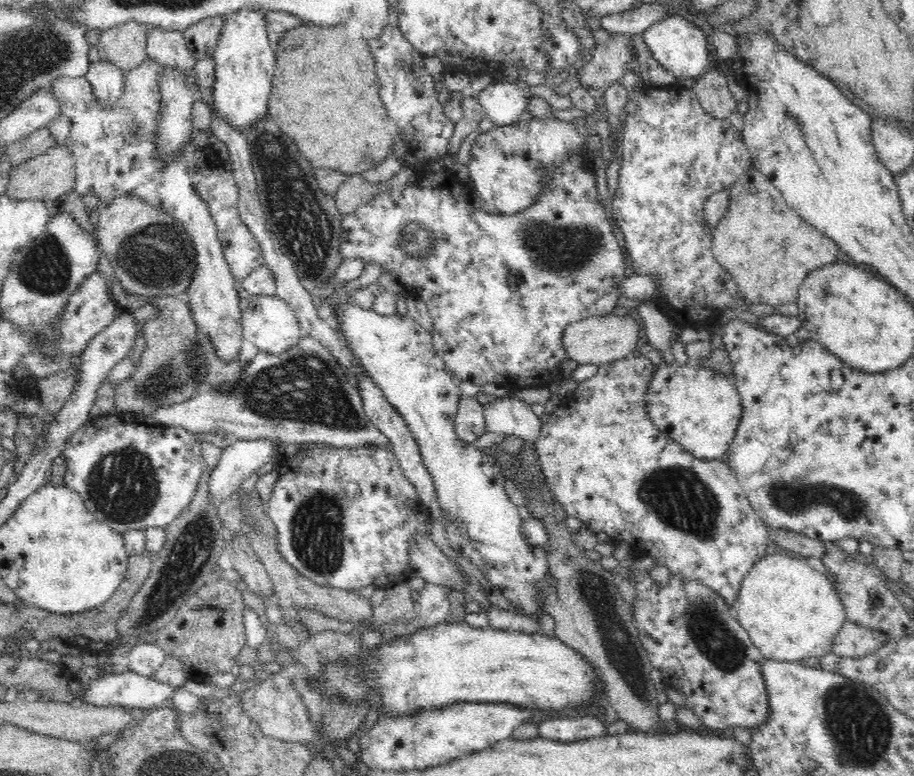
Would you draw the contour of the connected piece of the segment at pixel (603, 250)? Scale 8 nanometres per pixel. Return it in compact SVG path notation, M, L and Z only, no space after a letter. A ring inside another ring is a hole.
M586 150L568 156L562 166L554 166L554 169L549 171L549 176L543 179L545 192L539 194L539 200L527 210L522 210L522 213L510 217L497 212L489 215L482 211L480 206L474 204L470 192L464 191L463 184L457 180L453 169L439 165L428 166L424 172L420 173L415 183L382 192L374 196L368 204L362 204L356 212L344 215L341 223L341 258L359 258L368 264L380 264L385 271L392 270L411 293L426 302L426 307L434 320L431 332L434 350L443 358L447 368L454 371L462 381L470 380L478 386L492 382L506 389L546 388L556 380L564 378L559 364L562 360L568 359L567 352L562 346L566 326L586 318L612 314L618 308L617 302L621 296L618 283L626 277L627 257L618 245L610 219L607 218L607 213L610 212L608 206L598 204L596 171L591 168L590 162L591 159L586 155Z

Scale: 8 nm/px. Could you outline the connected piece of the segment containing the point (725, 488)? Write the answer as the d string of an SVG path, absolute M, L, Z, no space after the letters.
M648 357L627 358L599 365L599 369L594 376L578 383L578 386L565 396L560 396L560 403L555 411L551 412L542 425L541 433L536 440L535 450L539 463L541 464L541 472L545 476L550 492L554 495L556 502L561 504L565 514L574 516L578 520L582 520L583 526L592 532L606 532L610 540L617 544L627 545L629 556L635 559L642 559L650 556L656 560L655 566L666 566L673 574L679 575L685 580L699 580L714 592L717 592L730 607L733 606L738 598L738 592L742 584L742 580L756 562L764 558L767 554L766 544L768 544L769 526L764 524L749 503L748 497L745 495L742 485L738 482L738 478L729 464L724 459L698 459L691 456L682 445L674 442L665 434L662 434L658 427L651 421L650 414L647 413L648 404L645 403L645 394L650 379L655 376L655 368L657 366L648 359Z

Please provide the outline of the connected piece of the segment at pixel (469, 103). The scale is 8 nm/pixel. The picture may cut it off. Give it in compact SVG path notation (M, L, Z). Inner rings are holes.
M467 96L461 100L463 115L455 122L455 129L451 136L447 153L456 154L460 150L460 144L468 134L478 130L478 124L485 117L483 106L477 96Z

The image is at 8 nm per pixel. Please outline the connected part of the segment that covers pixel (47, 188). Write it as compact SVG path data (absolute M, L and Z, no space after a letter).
M57 145L48 149L44 154L27 160L10 172L8 188L4 196L18 200L56 200L61 199L66 192L75 190L76 170L74 157L66 145Z

